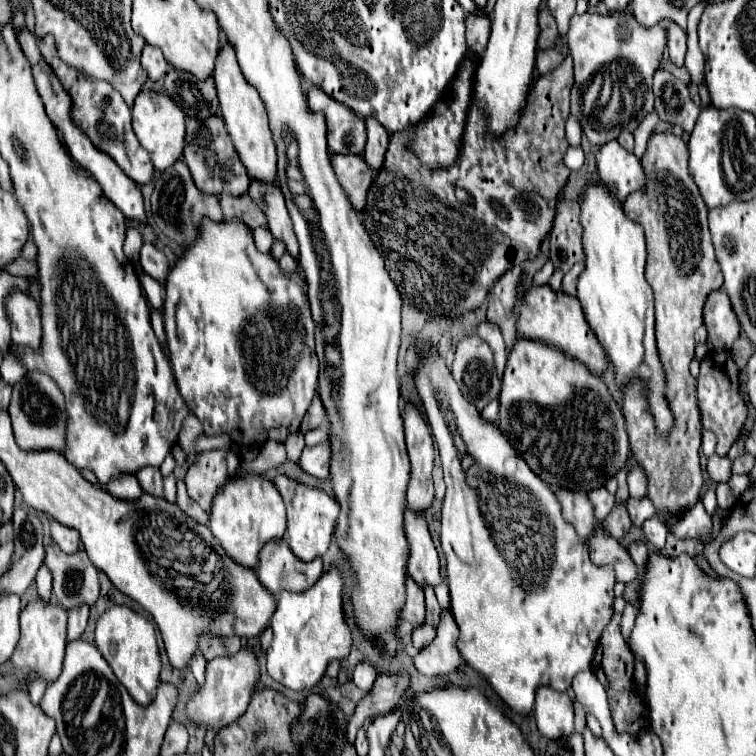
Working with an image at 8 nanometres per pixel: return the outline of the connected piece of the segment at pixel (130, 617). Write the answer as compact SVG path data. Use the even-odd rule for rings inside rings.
M116 605L108 609L96 625L96 647L110 663L114 675L128 689L132 699L138 705L150 705L156 697L156 689L160 683L160 653L154 627L130 607Z

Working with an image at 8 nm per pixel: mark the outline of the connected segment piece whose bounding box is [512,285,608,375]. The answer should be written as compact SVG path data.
M536 285L528 289L528 295L524 295L520 301L516 301L512 313L516 315L516 331L520 337L526 339L538 339L548 345L554 345L568 353L570 357L576 357L578 361L584 361L592 373L600 375L606 369L606 353L592 333L592 329L586 323L584 311L580 307L580 301L576 297L568 297L562 291L552 291L550 285Z

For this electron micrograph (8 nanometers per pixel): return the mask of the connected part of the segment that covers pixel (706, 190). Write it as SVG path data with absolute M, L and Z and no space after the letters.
M704 107L700 111L700 117L696 121L696 127L692 131L692 137L688 141L688 151L690 151L690 161L688 161L688 171L698 185L698 191L706 203L708 209L716 207L726 207L736 199L736 193L730 191L730 187L724 181L724 171L722 171L722 131L730 121L734 121L736 111L734 109L712 109Z

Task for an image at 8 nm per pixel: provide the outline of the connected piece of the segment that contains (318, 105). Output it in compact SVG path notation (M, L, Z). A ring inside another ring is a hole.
M310 87L306 91L306 101L310 111L324 113L328 127L328 149L332 153L360 155L364 151L366 127L360 115L316 87Z

